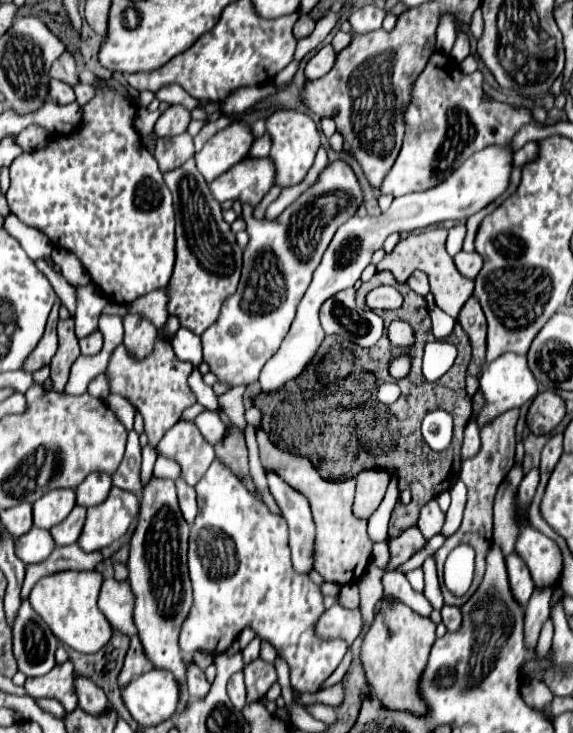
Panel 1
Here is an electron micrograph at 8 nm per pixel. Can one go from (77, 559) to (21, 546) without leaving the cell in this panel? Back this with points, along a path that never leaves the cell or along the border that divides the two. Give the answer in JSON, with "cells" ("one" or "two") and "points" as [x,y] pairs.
{"cells":"two","points":[[26,565],[43,562],[56,547]]}

